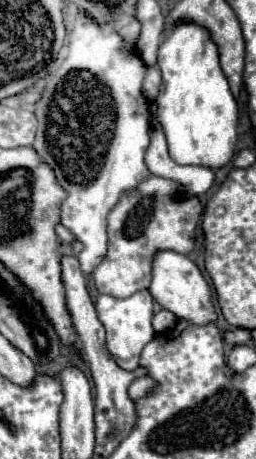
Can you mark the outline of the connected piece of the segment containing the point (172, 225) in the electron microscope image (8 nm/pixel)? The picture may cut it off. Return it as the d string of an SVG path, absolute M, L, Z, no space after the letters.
M148 176L138 188L124 192L108 216L108 252L94 268L92 280L100 294L126 298L150 286L154 252L176 250L190 254L196 246L196 226L204 206L198 196L184 192L182 184L162 176Z

